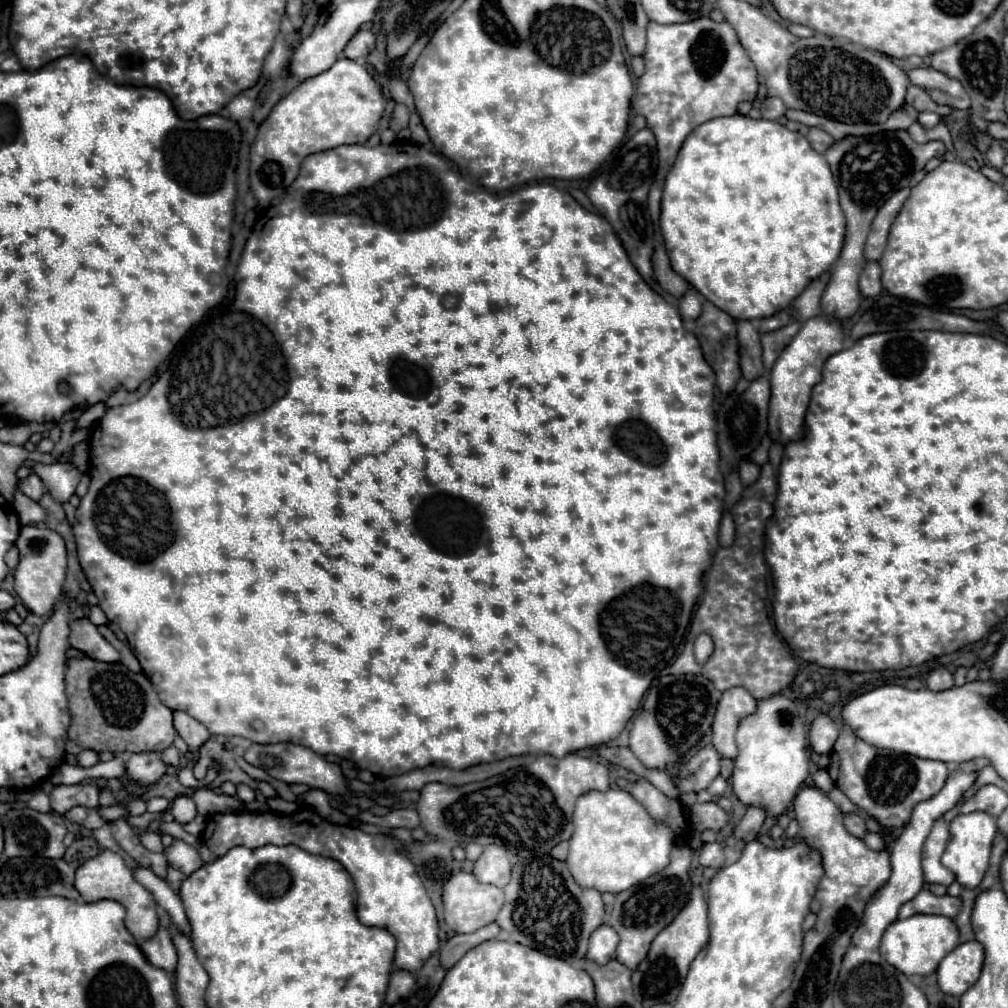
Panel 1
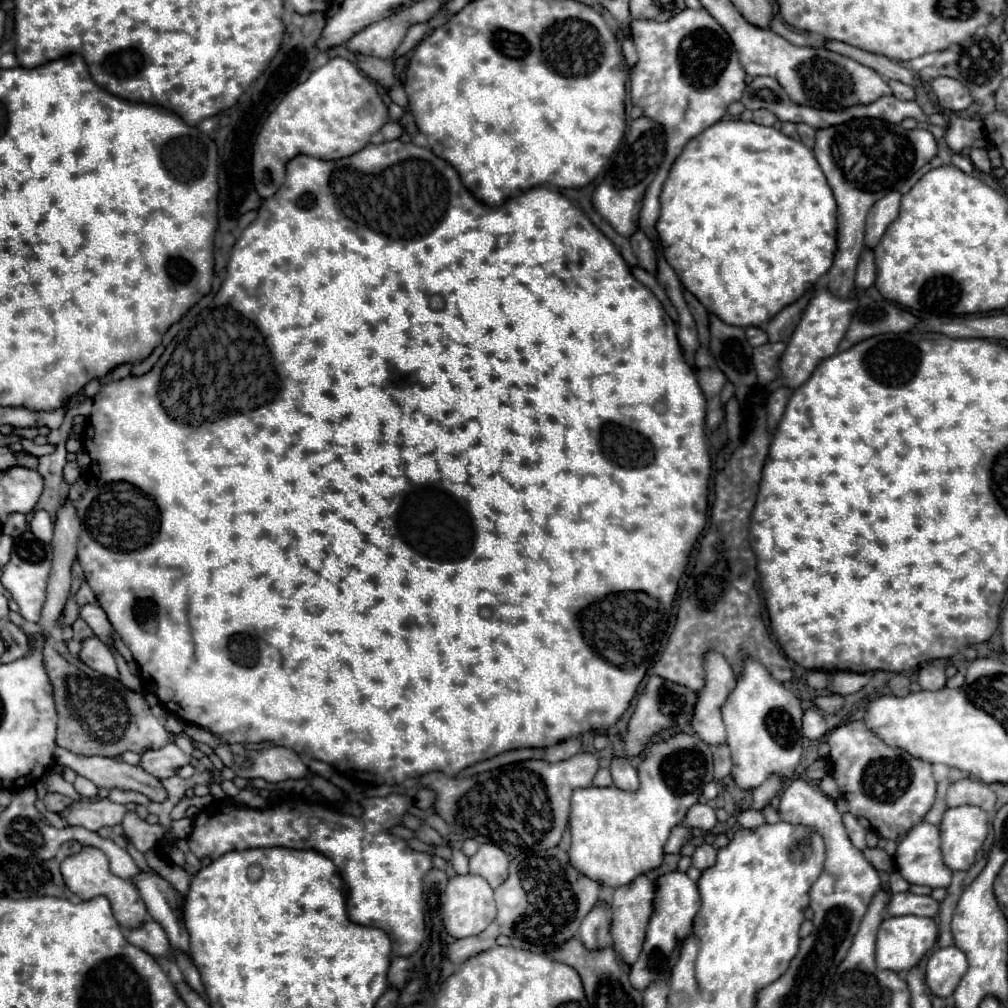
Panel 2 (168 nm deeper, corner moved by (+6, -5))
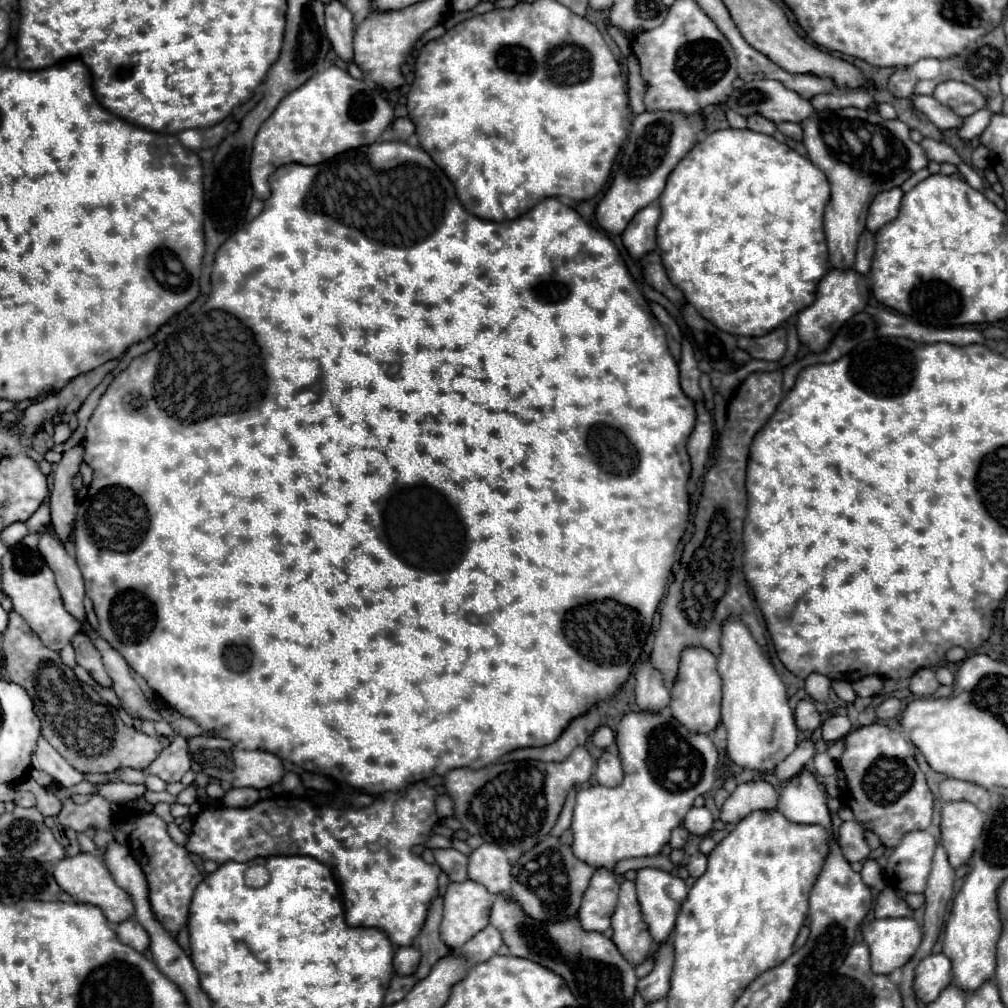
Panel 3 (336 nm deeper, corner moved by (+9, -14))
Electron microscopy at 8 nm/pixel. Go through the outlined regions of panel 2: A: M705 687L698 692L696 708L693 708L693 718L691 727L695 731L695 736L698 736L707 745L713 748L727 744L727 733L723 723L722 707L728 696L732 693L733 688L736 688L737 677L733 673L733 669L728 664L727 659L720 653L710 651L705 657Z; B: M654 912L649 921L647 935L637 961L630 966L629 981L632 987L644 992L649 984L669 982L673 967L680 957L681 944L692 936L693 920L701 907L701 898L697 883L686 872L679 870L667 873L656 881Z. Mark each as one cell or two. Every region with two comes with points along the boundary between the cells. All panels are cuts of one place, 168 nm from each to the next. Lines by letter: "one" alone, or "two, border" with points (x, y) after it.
A: one
B: one

